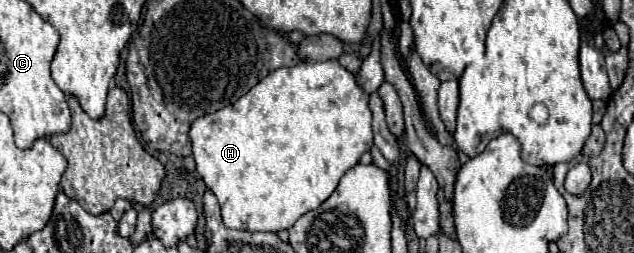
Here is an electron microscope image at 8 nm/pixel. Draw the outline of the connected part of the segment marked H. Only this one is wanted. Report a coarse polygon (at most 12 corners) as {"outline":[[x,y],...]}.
{"outline":[[337,60],[191,124],[225,226],[289,230],[373,146]]}

